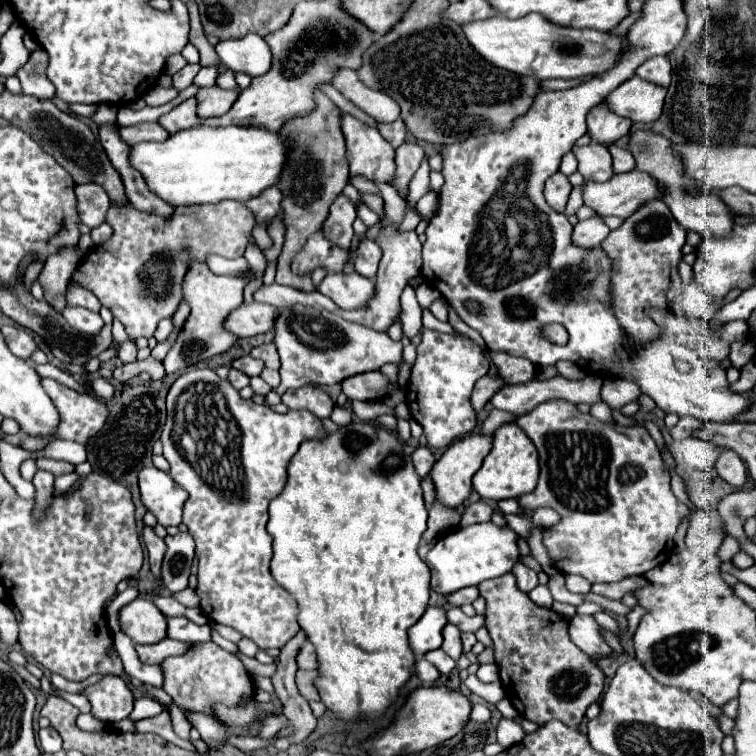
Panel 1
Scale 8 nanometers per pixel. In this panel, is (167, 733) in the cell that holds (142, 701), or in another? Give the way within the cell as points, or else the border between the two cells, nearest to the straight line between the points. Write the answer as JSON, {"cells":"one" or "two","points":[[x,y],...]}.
{"cells":"two","points":[[134,723],[138,722],[139,720],[144,720],[145,718],[152,718],[153,716],[158,716],[165,708]]}

